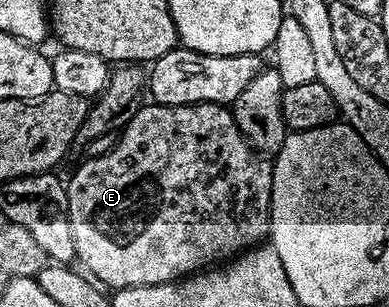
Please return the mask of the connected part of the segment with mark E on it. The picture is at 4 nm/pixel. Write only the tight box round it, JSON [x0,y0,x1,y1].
[66,105,272,290]

